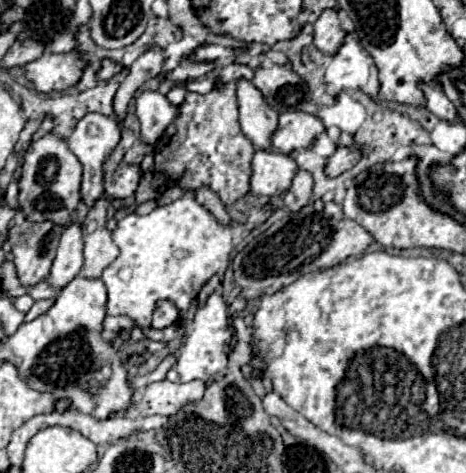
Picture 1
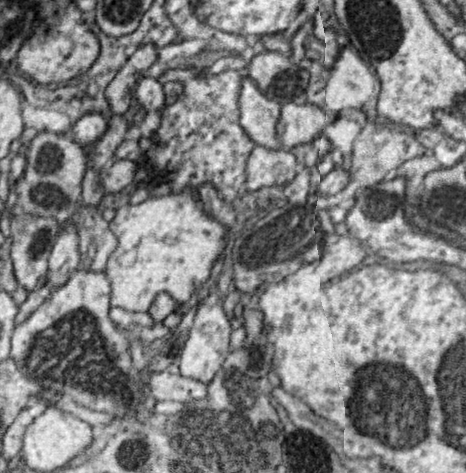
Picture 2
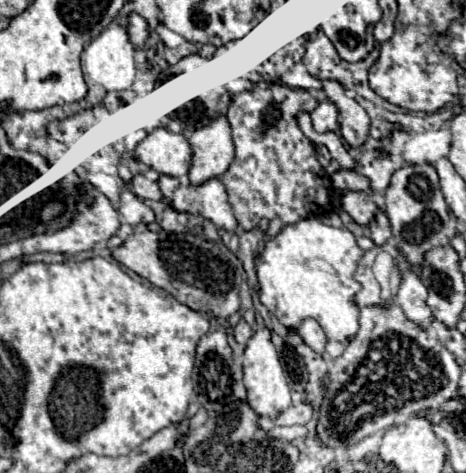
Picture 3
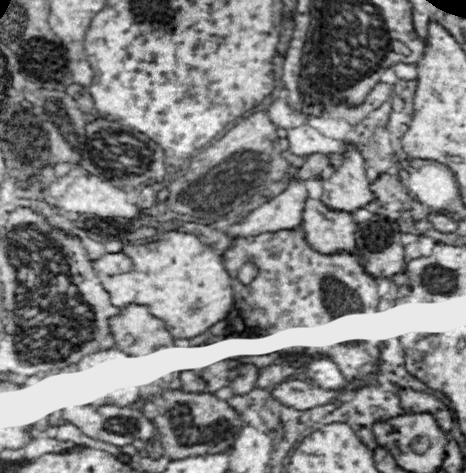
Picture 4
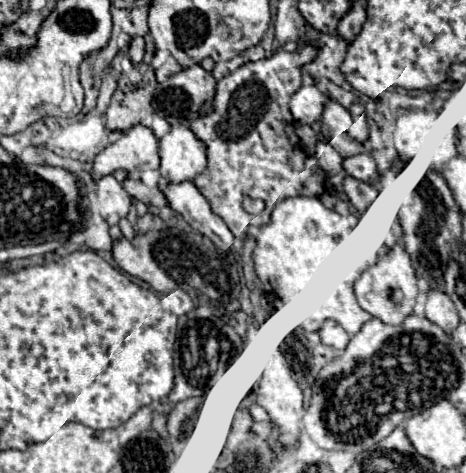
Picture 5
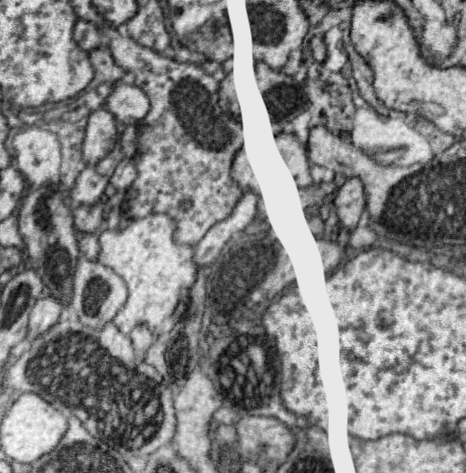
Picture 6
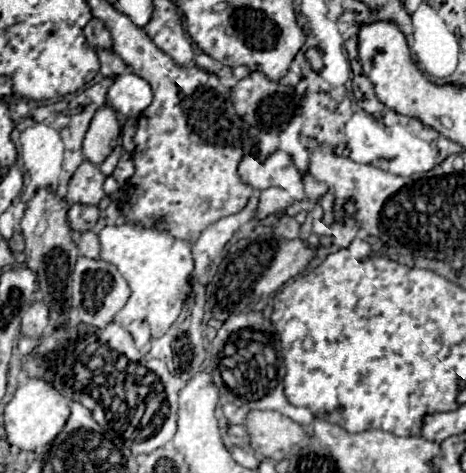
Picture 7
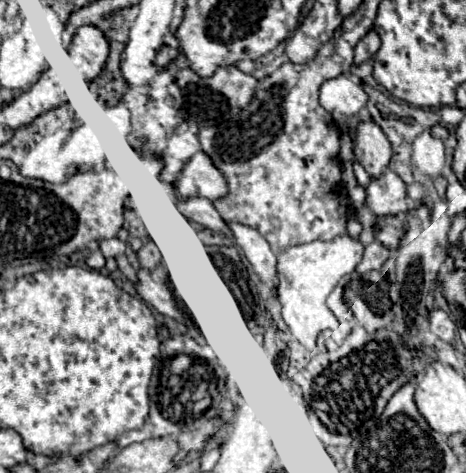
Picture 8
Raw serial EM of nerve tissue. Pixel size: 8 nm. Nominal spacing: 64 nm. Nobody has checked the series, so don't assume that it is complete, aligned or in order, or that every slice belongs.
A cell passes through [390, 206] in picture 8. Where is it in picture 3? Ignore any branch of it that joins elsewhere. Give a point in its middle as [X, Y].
[347, 180]

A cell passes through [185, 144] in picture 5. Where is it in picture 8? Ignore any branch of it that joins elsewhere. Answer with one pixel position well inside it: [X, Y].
[201, 179]

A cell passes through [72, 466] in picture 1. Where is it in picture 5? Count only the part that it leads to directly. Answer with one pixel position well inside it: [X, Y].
[441, 434]

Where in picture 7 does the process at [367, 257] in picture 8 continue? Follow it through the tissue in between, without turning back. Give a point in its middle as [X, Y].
[87, 244]

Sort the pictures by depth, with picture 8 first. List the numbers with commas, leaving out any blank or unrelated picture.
8, 7, 6, 5, 4, 3, 2, 1

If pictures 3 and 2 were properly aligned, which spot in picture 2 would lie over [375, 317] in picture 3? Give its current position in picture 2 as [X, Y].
[97, 293]

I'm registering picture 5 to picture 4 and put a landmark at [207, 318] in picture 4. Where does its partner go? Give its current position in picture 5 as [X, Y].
[321, 213]

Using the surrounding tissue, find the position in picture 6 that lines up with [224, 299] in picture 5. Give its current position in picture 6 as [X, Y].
[227, 314]

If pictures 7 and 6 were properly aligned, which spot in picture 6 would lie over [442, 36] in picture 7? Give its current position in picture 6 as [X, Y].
[443, 28]

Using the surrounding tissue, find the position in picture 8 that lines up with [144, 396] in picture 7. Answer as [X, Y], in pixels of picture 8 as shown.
[336, 388]

